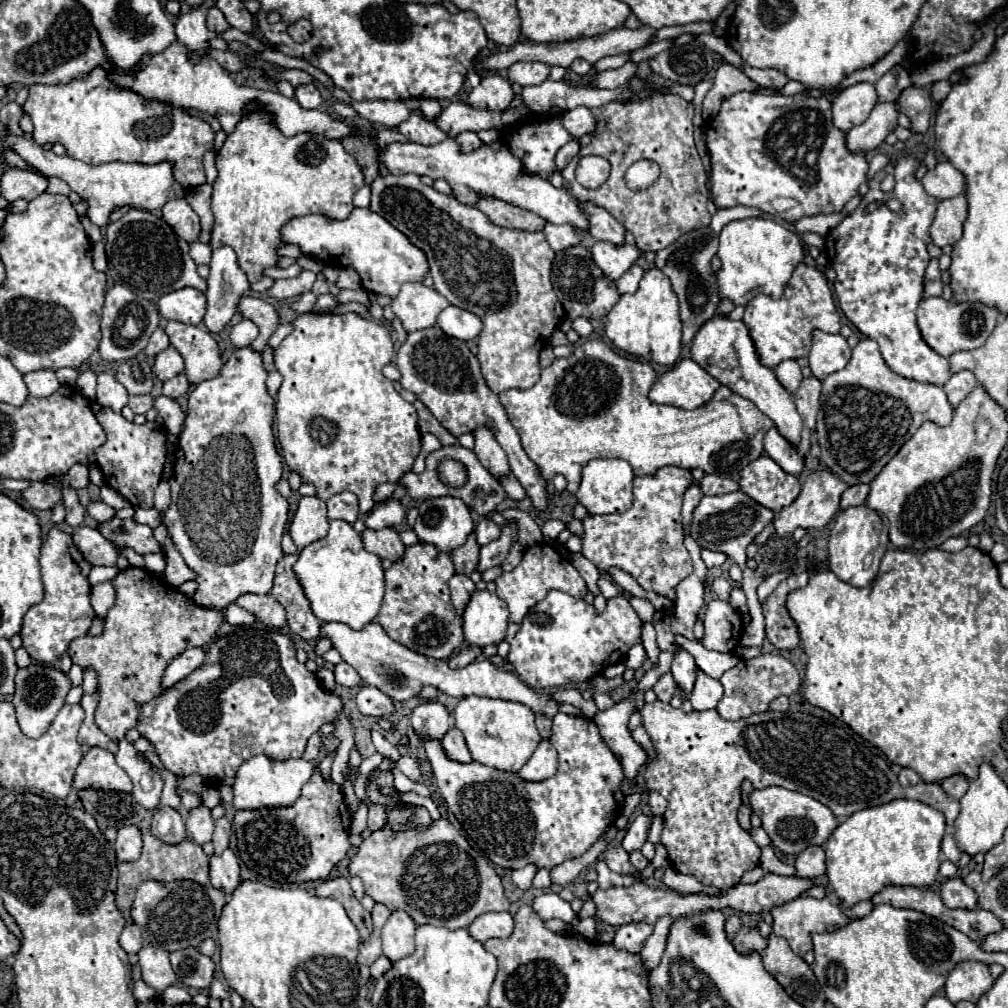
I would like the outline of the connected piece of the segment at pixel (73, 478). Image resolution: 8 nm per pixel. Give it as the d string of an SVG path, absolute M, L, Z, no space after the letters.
M75 464L68 471L70 476L70 485L74 489L83 489L90 483L89 470L86 465Z

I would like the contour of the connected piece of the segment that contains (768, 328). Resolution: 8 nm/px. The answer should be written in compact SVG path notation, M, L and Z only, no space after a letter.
M808 264L796 266L796 270L788 282L788 288L784 288L782 298L772 300L770 296L764 296L764 294L752 298L746 306L742 322L746 324L746 328L750 332L750 338L756 346L760 362L768 368L774 368L776 364L780 364L782 360L788 360L788 358L808 356L810 348L812 348L814 330L822 330L828 334L840 332L840 314L836 310L830 284L828 284L824 272L820 272L818 268L808 266Z

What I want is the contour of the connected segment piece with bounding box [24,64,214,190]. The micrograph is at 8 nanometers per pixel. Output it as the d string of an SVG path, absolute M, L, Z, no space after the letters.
M112 66L96 68L86 78L72 80L68 84L56 84L56 86L30 86L28 88L28 100L26 100L26 112L32 118L36 144L56 144L60 142L66 148L66 154L70 158L82 160L86 164L104 164L104 162L142 162L142 164L156 164L156 162L172 162L174 164L174 176L176 180L186 188L192 190L194 186L200 186L206 182L202 158L204 154L214 146L214 130L210 124L206 124L200 118L190 116L182 108L174 108L170 104L160 102L148 102L140 94L120 88L108 80L108 72Z

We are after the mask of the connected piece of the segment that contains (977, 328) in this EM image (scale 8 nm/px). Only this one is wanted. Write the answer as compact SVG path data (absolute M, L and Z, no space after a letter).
M944 298L922 300L916 314L918 314L918 328L920 328L924 342L944 358L960 350L980 348L986 342L986 338L992 334L996 326L996 318L998 318L998 310L988 308L984 304L976 304L976 302L954 304Z

